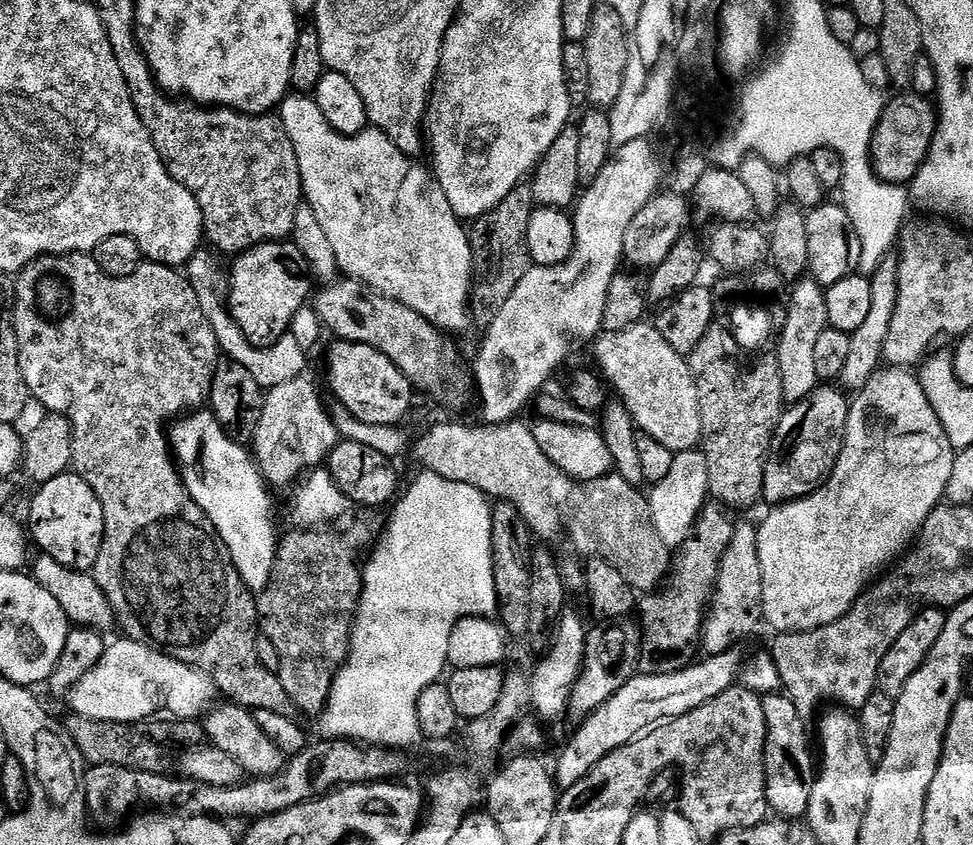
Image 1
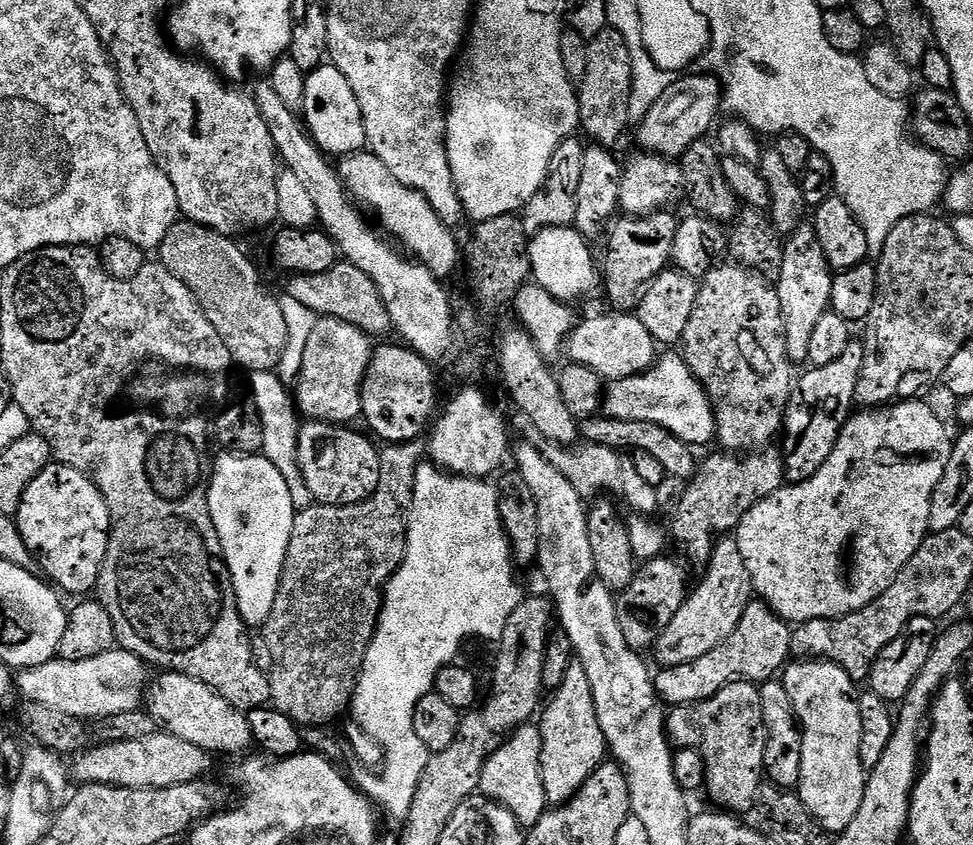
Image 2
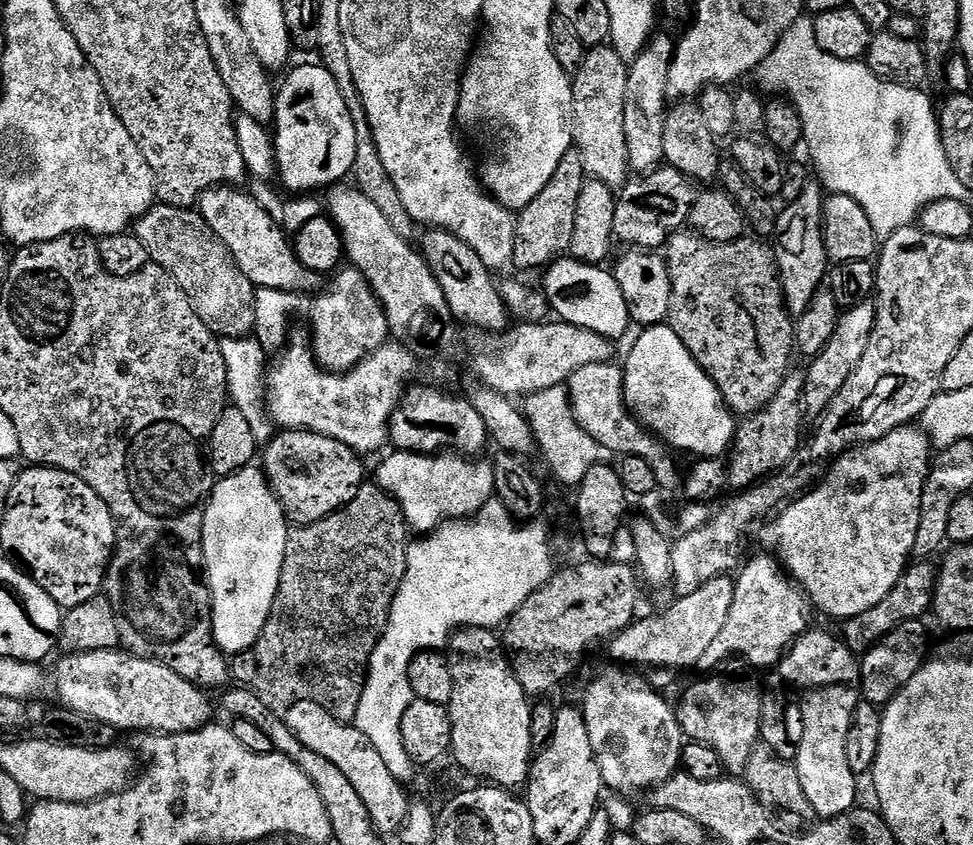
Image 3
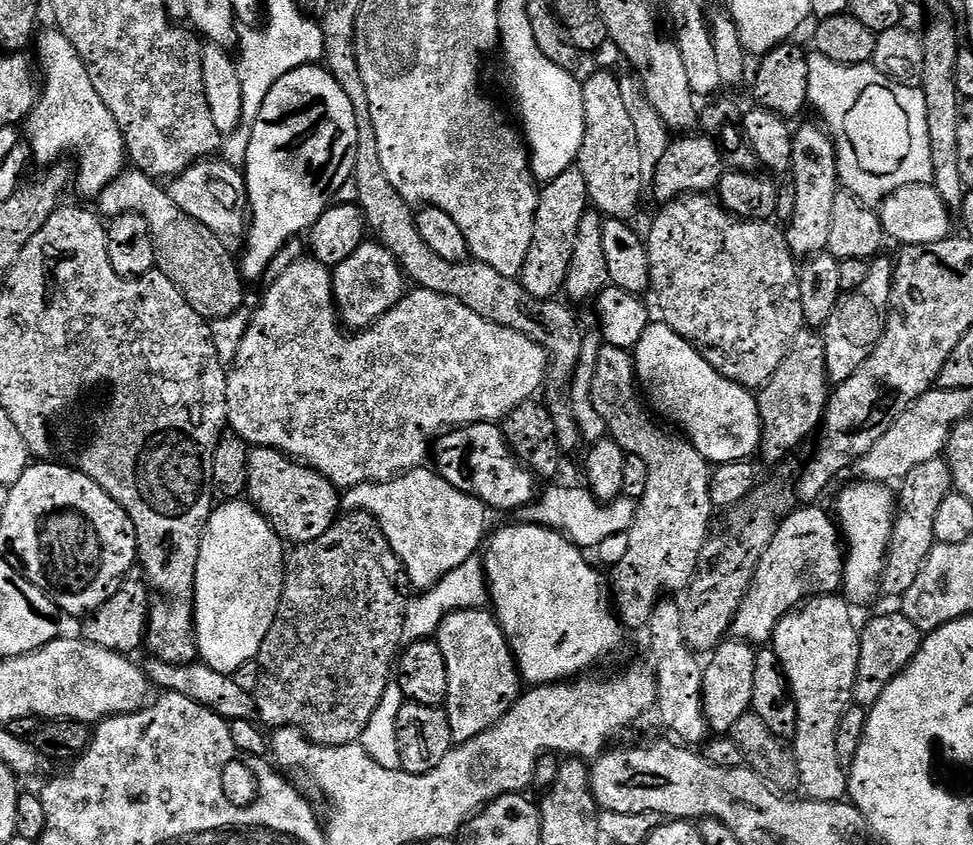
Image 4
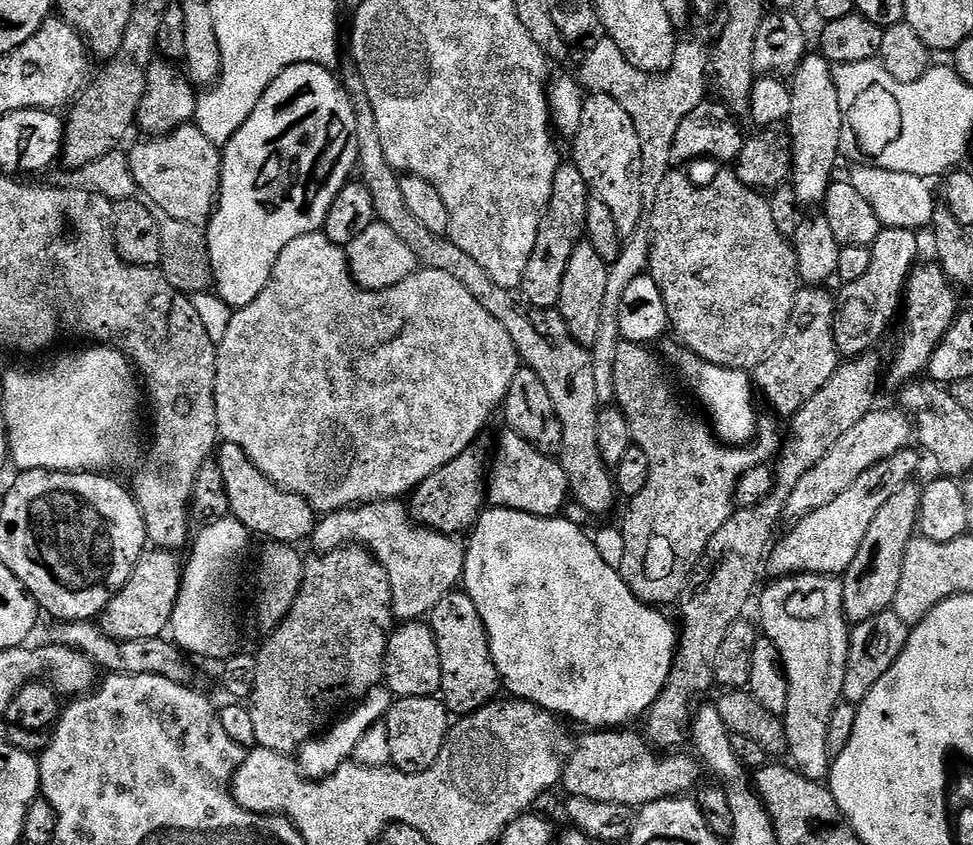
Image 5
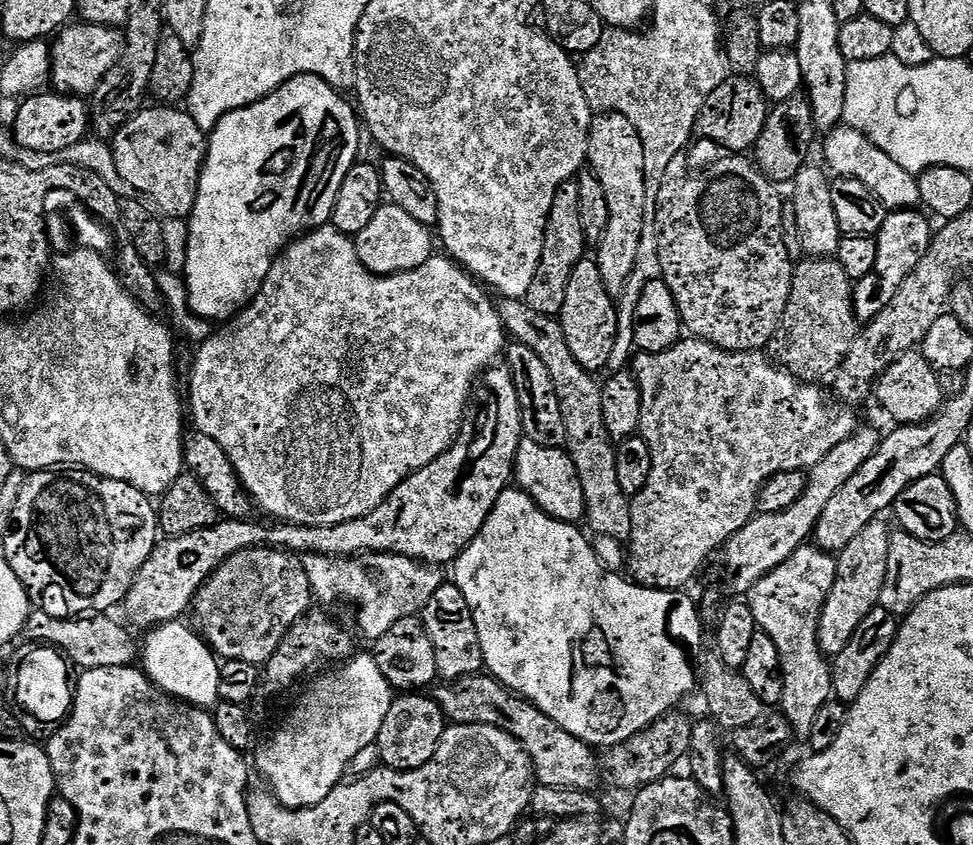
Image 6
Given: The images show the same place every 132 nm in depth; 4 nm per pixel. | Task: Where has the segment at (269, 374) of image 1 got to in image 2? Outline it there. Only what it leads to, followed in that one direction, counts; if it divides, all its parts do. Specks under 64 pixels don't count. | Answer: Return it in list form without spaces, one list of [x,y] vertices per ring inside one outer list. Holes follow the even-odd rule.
[[[181,218],[161,242],[158,260],[194,294],[210,326],[218,330],[218,338],[226,342],[226,350],[230,350],[233,361],[239,367],[241,364],[245,368],[245,373],[271,372],[279,369],[280,359],[288,348],[288,316],[284,313],[283,306],[268,293],[267,286],[260,281],[260,272],[256,269],[255,262],[236,243],[233,237],[223,236],[213,228]]]

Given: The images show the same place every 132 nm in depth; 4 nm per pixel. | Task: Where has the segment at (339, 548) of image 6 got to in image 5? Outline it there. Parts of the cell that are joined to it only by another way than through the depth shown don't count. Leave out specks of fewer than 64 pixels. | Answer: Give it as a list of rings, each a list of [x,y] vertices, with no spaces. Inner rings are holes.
[[[477,442],[469,446],[454,462],[446,462],[442,470],[434,470],[430,478],[412,489],[410,493],[410,515],[415,523],[431,528],[434,532],[443,532],[453,538],[459,532],[471,533],[476,527],[476,519],[486,508],[486,481],[490,475],[490,452]],[[153,547],[141,554],[130,578],[120,587],[118,594],[110,598],[110,602],[98,617],[99,626],[107,636],[122,642],[135,642],[138,638],[158,638],[169,631],[174,606],[178,602],[180,583],[184,580],[184,564],[176,556],[179,555],[175,551],[158,547]]]

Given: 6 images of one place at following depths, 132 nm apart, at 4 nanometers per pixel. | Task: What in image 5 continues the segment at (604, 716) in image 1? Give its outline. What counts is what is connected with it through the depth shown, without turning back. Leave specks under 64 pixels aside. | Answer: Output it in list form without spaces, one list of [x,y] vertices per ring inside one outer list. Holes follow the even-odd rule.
[[[905,450],[894,454],[890,458],[886,458],[882,462],[878,462],[878,466],[872,466],[870,470],[866,470],[866,474],[862,474],[862,478],[858,478],[858,482],[854,482],[854,486],[850,486],[850,490],[842,490],[842,494],[838,494],[838,498],[834,498],[834,502],[829,502],[827,506],[822,506],[822,510],[814,510],[814,514],[804,516],[801,520],[795,521],[791,525],[792,529],[785,534],[784,537],[777,539],[775,544],[771,547],[770,553],[766,558],[766,572],[769,572],[769,577],[783,578],[786,576],[835,576],[837,578],[843,577],[846,570],[850,570],[850,562],[854,562],[855,556],[858,554],[858,546],[862,546],[862,538],[866,538],[866,530],[870,530],[870,522],[874,522],[874,518],[878,515],[878,510],[882,510],[883,504],[891,498],[893,494],[898,494],[898,490],[902,490],[902,486],[913,483],[916,471],[920,468],[920,456],[919,451],[912,452],[913,450]]]

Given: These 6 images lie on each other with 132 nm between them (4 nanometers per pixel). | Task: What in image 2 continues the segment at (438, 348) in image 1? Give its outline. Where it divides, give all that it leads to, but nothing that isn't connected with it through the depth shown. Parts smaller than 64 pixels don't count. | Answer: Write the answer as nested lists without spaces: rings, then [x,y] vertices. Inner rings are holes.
[[[338,262],[330,266],[330,270],[322,270],[322,274],[293,275],[288,284],[288,296],[296,304],[301,304],[308,312],[313,312],[313,317],[329,316],[338,318],[342,322],[350,322],[350,326],[358,326],[358,330],[368,333],[373,338],[379,338],[384,331],[392,328],[392,319],[374,286],[374,282],[358,266],[347,262]]]

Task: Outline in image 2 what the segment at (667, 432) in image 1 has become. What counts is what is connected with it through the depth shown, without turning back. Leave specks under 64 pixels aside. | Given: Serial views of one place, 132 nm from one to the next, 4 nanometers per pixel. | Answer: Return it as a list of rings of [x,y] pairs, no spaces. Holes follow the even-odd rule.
[[[612,312],[607,315],[592,316],[589,320],[581,319],[577,323],[566,338],[567,359],[574,364],[590,366],[590,370],[594,370],[604,382],[639,376],[658,359],[655,338],[634,314]]]

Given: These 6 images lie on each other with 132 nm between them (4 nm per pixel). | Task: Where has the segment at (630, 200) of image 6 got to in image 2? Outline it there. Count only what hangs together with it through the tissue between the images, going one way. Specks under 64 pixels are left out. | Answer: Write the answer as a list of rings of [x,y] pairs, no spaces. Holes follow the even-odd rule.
[[[611,26],[591,37],[586,54],[586,78],[578,81],[580,98],[580,128],[589,141],[601,146],[612,143],[630,127],[628,111],[632,93],[632,59],[626,38]]]

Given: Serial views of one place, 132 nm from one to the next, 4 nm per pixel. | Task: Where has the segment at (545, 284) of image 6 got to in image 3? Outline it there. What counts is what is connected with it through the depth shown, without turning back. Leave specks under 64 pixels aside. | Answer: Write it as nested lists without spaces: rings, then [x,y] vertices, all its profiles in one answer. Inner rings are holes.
[[[575,150],[570,151],[566,158],[562,158],[562,162],[558,162],[558,170],[554,170],[554,178],[546,182],[542,194],[538,194],[538,198],[534,198],[530,206],[519,209],[512,255],[512,264],[515,267],[544,270],[571,249],[574,238],[574,214],[578,207],[578,194],[582,194],[585,179],[582,154]]]

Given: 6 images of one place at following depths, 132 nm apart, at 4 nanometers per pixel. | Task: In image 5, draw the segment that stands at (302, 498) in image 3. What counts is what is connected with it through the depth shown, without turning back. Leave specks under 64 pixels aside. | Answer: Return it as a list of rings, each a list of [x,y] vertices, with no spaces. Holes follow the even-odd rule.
[[[221,443],[214,463],[221,470],[231,515],[242,522],[253,537],[265,536],[265,541],[293,546],[299,545],[299,540],[307,541],[311,537],[312,529],[316,527],[317,513],[301,496],[279,488],[270,478],[266,478],[266,474],[250,462],[240,446]]]

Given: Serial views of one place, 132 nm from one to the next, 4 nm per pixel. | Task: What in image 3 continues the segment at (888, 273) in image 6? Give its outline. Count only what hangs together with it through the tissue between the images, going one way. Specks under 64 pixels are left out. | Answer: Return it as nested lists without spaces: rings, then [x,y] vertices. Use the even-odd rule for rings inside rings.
[[[866,299],[853,308],[843,309],[840,313],[838,330],[834,330],[834,338],[830,338],[826,350],[822,354],[811,357],[809,368],[806,368],[806,383],[804,385],[804,407],[809,413],[822,414],[826,406],[846,386],[846,378],[854,374],[858,362],[862,362],[862,354],[866,354],[866,342],[876,325],[876,306],[871,299]]]

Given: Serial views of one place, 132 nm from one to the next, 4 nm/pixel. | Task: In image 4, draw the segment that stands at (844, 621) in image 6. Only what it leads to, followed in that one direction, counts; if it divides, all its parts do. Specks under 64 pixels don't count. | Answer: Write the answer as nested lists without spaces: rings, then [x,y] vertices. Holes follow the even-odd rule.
[[[937,458],[922,462],[922,466],[914,466],[914,470],[910,470],[910,474],[904,477],[899,488],[896,525],[888,543],[884,570],[878,581],[882,592],[896,598],[904,597],[906,590],[910,590],[910,585],[918,578],[930,550],[937,544],[934,518],[938,515],[938,506],[942,506],[944,499],[954,490],[952,471],[947,459]]]

